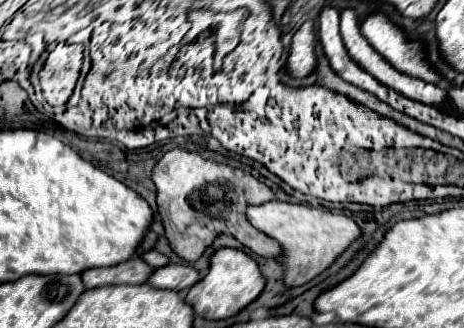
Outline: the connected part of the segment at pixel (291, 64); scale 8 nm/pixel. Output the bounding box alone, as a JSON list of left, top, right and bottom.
[284,22,316,78]

